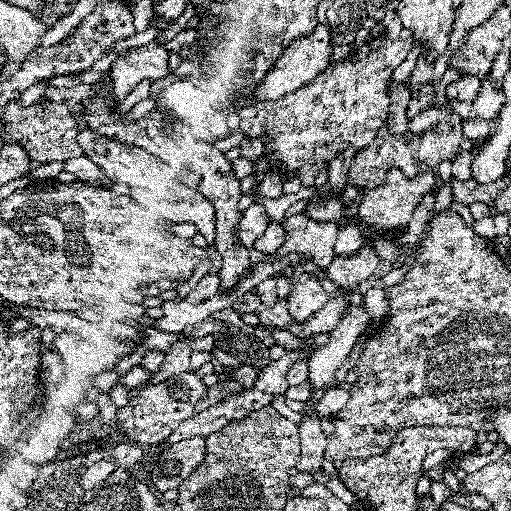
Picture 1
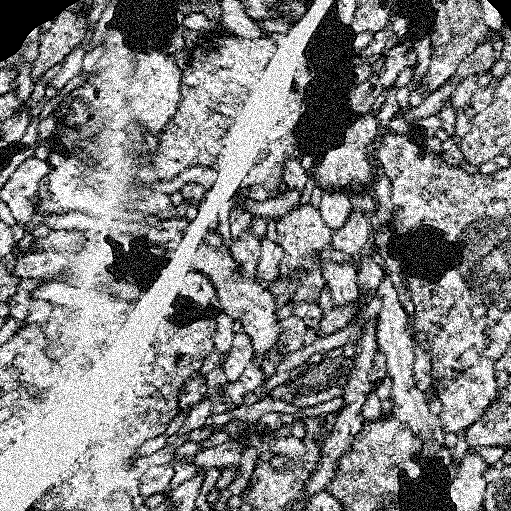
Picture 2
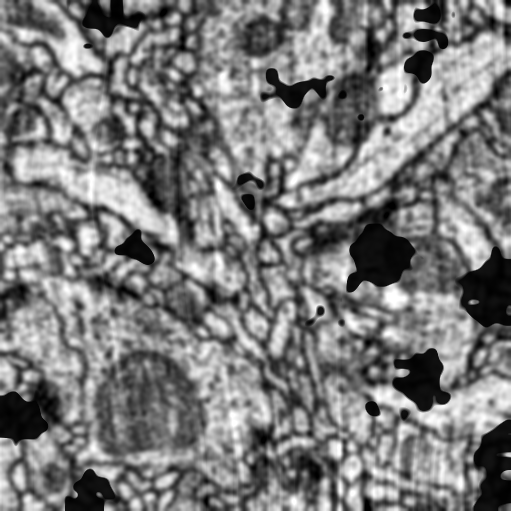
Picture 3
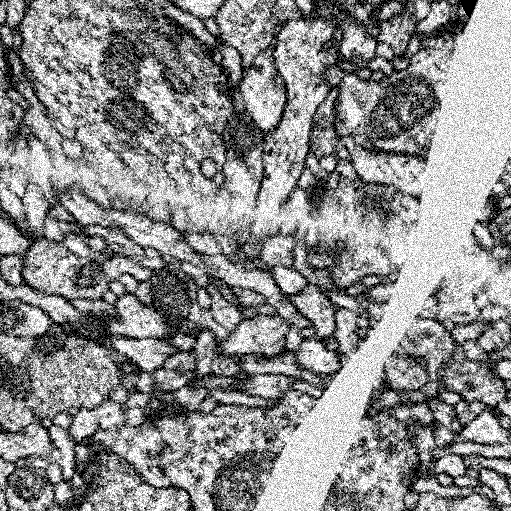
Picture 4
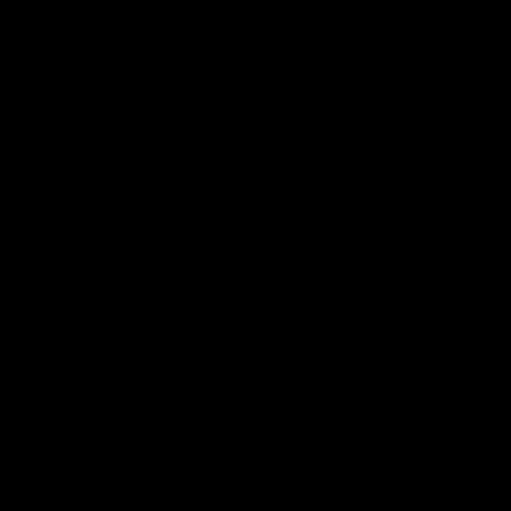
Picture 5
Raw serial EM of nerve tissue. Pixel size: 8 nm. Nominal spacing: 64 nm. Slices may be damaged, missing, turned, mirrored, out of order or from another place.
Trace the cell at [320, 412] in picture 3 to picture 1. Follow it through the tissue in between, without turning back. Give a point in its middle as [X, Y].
[461, 169]

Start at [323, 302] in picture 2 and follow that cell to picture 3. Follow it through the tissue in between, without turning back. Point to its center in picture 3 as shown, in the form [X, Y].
[204, 238]

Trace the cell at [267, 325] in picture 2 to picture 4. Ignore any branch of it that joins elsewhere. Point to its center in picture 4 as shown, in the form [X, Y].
[302, 59]

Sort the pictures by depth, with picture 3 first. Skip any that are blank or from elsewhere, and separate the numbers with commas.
3, 4, 1, 2

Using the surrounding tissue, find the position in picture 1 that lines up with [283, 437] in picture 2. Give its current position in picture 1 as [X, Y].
[195, 374]

